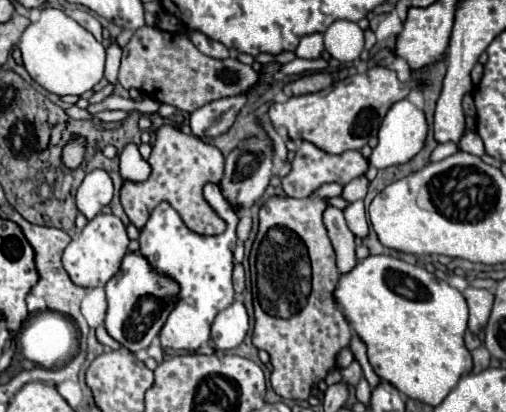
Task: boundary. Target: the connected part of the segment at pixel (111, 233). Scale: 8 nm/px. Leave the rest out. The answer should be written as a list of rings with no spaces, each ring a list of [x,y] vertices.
[[[98,214],[66,246],[62,254],[62,264],[74,284],[84,288],[94,288],[94,286],[102,288],[120,270],[120,262],[128,252],[128,244],[130,244],[130,238],[126,234],[126,226],[122,224],[122,220],[114,214]]]

